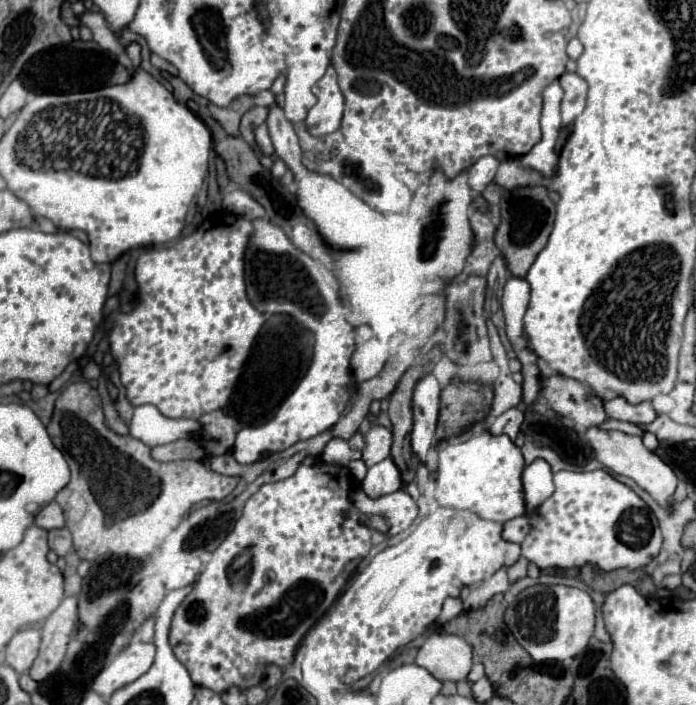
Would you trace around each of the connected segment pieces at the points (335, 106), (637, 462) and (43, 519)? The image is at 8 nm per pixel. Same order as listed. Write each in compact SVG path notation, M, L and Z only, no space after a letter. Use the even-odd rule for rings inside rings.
M329 67L327 73L315 83L313 93L317 97L317 103L305 119L307 129L315 137L329 135L339 129L343 117L343 93L337 85L337 75L333 67Z
M589 427L585 431L585 437L587 441L591 443L593 451L595 451L595 457L611 471L619 473L619 475L625 475L629 479L633 479L639 487L643 487L659 505L663 507L669 507L669 495L673 495L675 487L677 487L677 477L673 473L673 469L663 463L653 451L649 451L641 437L637 435L627 435L627 433L621 433L621 431L605 431L601 427Z
M51 501L49 505L45 505L37 515L35 515L35 525L37 527L43 527L43 529L61 529L65 525L65 517L63 517L63 511L61 507Z

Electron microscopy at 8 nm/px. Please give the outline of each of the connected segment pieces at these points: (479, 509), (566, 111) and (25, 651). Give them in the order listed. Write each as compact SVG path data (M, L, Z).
M481 431L451 439L445 443L445 447L439 449L435 499L443 507L469 509L481 519L505 523L525 513L521 483L523 469L523 453L507 435L491 435L489 431Z
M563 73L559 77L559 81L561 81L561 87L565 91L565 97L561 103L563 125L569 125L585 109L587 83L577 73Z
M29 627L29 629L23 629L19 631L11 643L7 645L7 651L5 651L5 661L17 671L17 673L23 673L23 671L29 671L29 667L33 665L33 659L37 657L37 651L39 651L39 629L35 627Z

